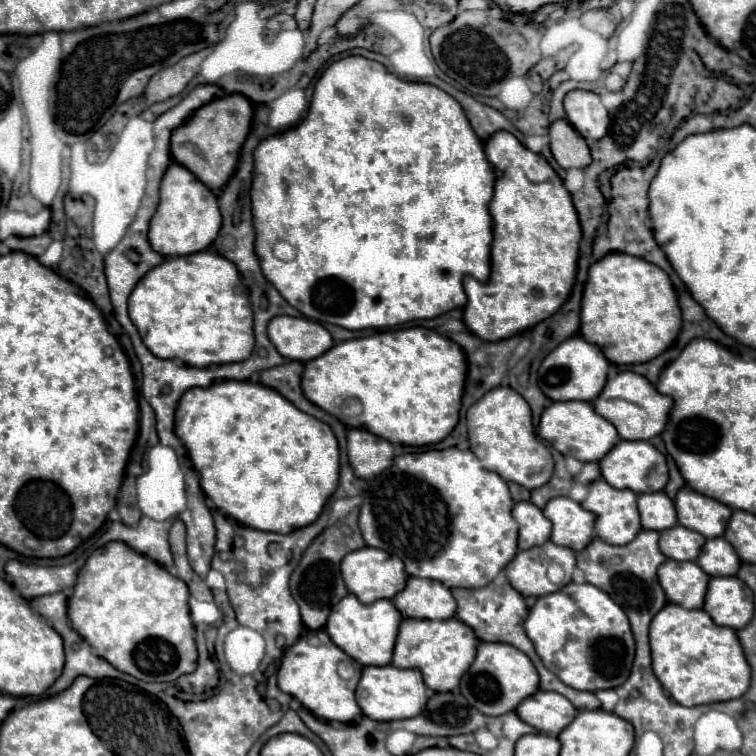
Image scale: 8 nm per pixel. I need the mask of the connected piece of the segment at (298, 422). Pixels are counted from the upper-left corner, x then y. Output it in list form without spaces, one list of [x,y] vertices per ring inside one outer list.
[[[224,380],[224,382],[214,382],[210,388],[190,388],[190,392],[186,392],[182,396],[180,404],[178,404],[176,432],[178,432],[178,438],[184,442],[184,446],[188,448],[188,454],[190,454],[190,460],[192,460],[194,468],[200,472],[200,486],[202,486],[204,494],[226,516],[232,516],[234,520],[238,520],[240,524],[244,524],[248,528],[258,528],[258,530],[264,530],[264,532],[292,532],[294,528],[304,528],[306,524],[312,524],[322,514],[324,504],[328,502],[328,498],[334,494],[334,490],[338,486],[340,452],[338,452],[338,440],[334,444],[334,432],[330,430],[330,426],[324,424],[322,420],[316,420],[314,416],[298,410],[284,396],[278,396],[278,392],[274,392],[272,388],[266,388],[262,384],[240,382],[240,380]]]

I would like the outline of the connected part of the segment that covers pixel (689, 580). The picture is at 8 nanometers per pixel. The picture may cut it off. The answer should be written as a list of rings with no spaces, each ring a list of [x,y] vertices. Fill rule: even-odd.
[[[666,560],[658,568],[658,580],[668,596],[668,602],[684,608],[702,608],[710,576],[706,576],[696,562]]]

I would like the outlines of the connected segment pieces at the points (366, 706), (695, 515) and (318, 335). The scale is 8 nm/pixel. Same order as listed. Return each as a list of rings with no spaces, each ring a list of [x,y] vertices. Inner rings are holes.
[[[392,664],[366,666],[362,670],[362,678],[356,688],[356,702],[362,708],[362,712],[372,720],[380,720],[380,722],[404,720],[404,718],[418,716],[426,708],[428,688],[422,680],[422,674],[416,668],[400,670],[400,668],[394,668]]]
[[[682,488],[674,500],[678,508],[678,522],[706,538],[718,538],[724,534],[732,516],[732,508],[708,498],[690,488]]]
[[[292,316],[272,318],[268,324],[268,338],[284,358],[300,362],[322,356],[334,344],[330,332],[322,324]]]

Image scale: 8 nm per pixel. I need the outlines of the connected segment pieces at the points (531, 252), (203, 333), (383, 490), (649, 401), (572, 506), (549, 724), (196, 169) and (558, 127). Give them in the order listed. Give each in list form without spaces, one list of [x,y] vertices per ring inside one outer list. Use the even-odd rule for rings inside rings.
[[[496,132],[486,142],[486,156],[490,164],[502,170],[504,174],[500,180],[496,180],[494,198],[490,202],[490,214],[494,218],[492,276],[488,282],[474,282],[470,286],[464,286],[468,296],[468,304],[464,308],[464,322],[468,330],[478,338],[498,342],[550,318],[566,302],[576,282],[578,244],[582,238],[582,230],[570,192],[564,188],[562,178],[554,172],[554,168],[546,162],[542,154],[530,152],[510,132]]]
[[[204,250],[190,256],[168,258],[154,266],[130,294],[130,318],[138,328],[144,344],[158,358],[180,360],[188,366],[206,368],[212,364],[228,364],[246,360],[254,348],[252,330],[252,306],[248,300],[248,290],[242,284],[236,266],[224,256]]]
[[[460,448],[428,450],[428,452],[418,452],[418,454],[396,456],[394,464],[386,472],[382,472],[382,476],[376,476],[374,480],[368,482],[366,494],[364,494],[364,500],[362,500],[362,508],[360,508],[360,528],[362,528],[362,536],[364,536],[368,546],[382,548],[382,550],[398,556],[406,564],[406,572],[410,576],[432,578],[432,580],[438,580],[438,582],[446,584],[448,588],[484,588],[486,584],[490,584],[506,568],[506,564],[518,552],[518,524],[512,518],[512,506],[514,506],[514,502],[510,498],[508,484],[496,472],[484,470],[480,466],[480,460],[474,456],[474,452],[460,450]]]
[[[626,370],[626,372],[620,372],[616,378],[608,380],[606,388],[600,392],[600,396],[592,404],[600,416],[604,416],[616,426],[620,438],[650,440],[664,430],[668,422],[668,414],[674,406],[674,400],[666,394],[660,394],[648,378]]]
[[[566,496],[550,500],[544,508],[544,516],[554,524],[550,540],[558,546],[580,552],[594,538],[596,516]]]
[[[538,690],[534,696],[528,696],[518,708],[518,716],[542,734],[558,736],[576,716],[576,708],[568,698],[558,692]]]
[[[230,94],[210,104],[198,108],[192,118],[186,120],[180,128],[172,132],[172,158],[194,172],[198,180],[202,180],[210,190],[222,190],[230,176],[234,174],[240,148],[250,132],[252,122],[252,102],[242,94]]]
[[[556,120],[550,126],[550,150],[564,170],[586,168],[592,162],[586,140],[568,120]]]

